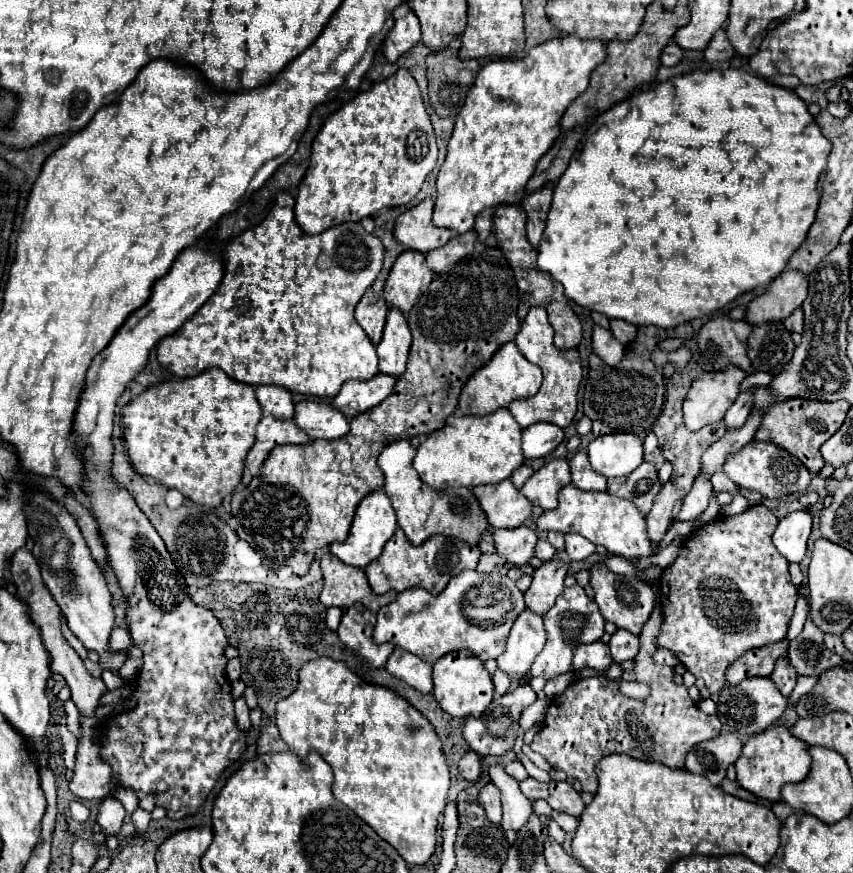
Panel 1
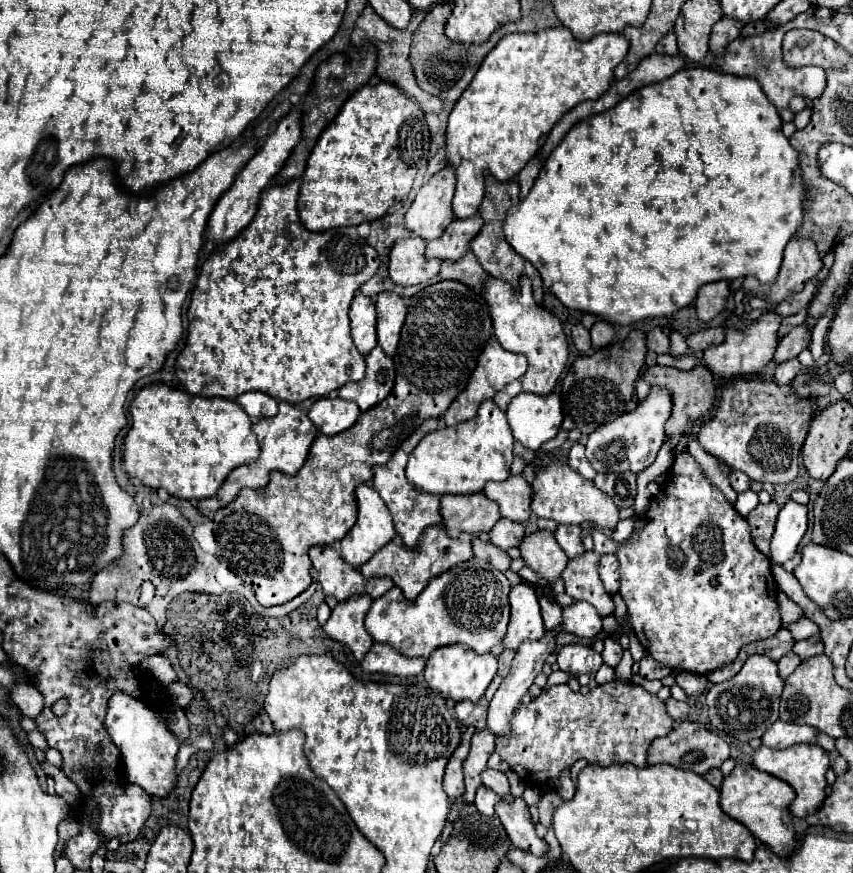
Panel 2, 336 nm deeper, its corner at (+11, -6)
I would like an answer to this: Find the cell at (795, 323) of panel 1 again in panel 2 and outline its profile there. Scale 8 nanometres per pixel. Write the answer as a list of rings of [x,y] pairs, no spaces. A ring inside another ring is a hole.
[[[807,282],[805,284],[805,288],[799,292],[799,294],[793,294],[793,296],[789,296],[787,300],[783,300],[781,304],[777,304],[775,306],[775,312],[779,314],[779,316],[791,316],[791,314],[797,314],[801,308],[805,308],[807,304],[809,304],[809,300],[813,298],[813,292],[815,292],[815,286],[817,286],[817,282]]]

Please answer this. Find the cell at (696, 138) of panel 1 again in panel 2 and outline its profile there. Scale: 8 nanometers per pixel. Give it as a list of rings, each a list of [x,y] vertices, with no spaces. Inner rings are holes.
[[[683,68],[663,82],[631,92],[615,108],[577,122],[545,160],[545,166],[541,168],[531,192],[517,206],[509,208],[503,232],[515,252],[527,258],[539,270],[543,284],[567,308],[601,316],[611,324],[633,324],[649,316],[675,314],[677,310],[689,306],[695,300],[697,290],[709,282],[737,280],[749,274],[757,276],[763,284],[773,282],[783,262],[785,244],[801,226],[803,196],[805,188],[801,182],[797,152],[781,134],[779,112],[765,98],[757,80],[705,68]]]

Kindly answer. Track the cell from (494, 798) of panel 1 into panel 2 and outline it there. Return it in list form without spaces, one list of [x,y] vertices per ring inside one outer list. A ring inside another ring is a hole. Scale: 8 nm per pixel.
[[[481,784],[477,790],[477,796],[475,796],[475,806],[483,816],[493,816],[493,808],[499,800],[501,800],[501,796],[497,796],[497,792],[493,792]]]

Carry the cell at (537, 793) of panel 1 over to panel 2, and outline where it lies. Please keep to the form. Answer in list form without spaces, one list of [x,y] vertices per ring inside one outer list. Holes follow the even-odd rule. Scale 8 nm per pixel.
[[[485,768],[485,770],[481,772],[481,782],[483,782],[487,788],[495,790],[497,794],[501,794],[501,796],[509,794],[509,782],[507,782],[507,776],[505,776],[503,772]]]

